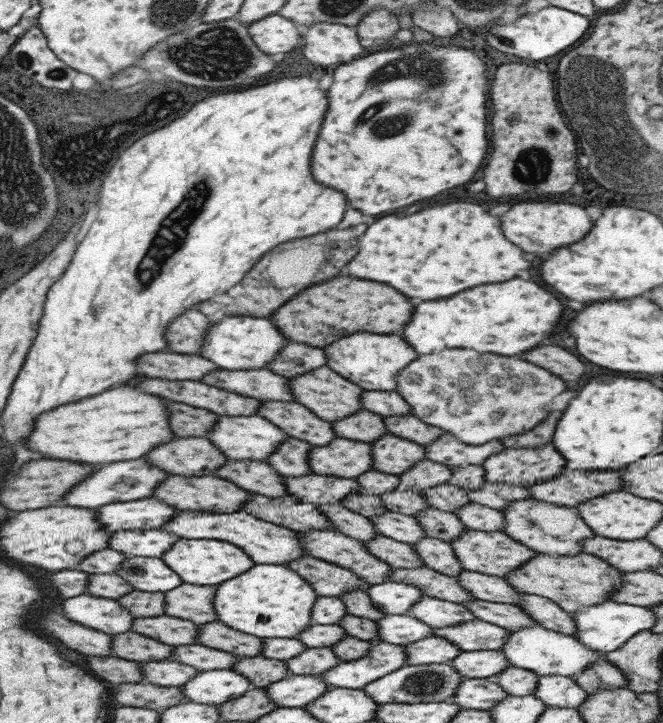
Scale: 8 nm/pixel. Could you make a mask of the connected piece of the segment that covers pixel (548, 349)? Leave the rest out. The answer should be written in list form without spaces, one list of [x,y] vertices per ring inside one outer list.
[[[537,346],[523,354],[523,360],[549,370],[561,380],[575,382],[585,374],[585,364],[559,346]]]

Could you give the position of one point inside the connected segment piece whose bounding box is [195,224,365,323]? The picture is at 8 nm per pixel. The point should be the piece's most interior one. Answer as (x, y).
(281, 272)

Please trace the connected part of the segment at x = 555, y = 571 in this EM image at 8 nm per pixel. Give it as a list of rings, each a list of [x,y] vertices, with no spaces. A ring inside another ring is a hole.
[[[536,552],[527,562],[508,572],[503,578],[516,591],[547,598],[565,612],[571,613],[599,602],[609,601],[610,594],[620,587],[622,572],[592,554],[580,552],[573,555],[553,555]]]

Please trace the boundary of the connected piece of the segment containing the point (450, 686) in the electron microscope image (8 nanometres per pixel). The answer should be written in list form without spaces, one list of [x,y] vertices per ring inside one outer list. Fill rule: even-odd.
[[[449,663],[403,665],[401,668],[366,684],[362,689],[368,697],[378,704],[449,702],[462,680],[463,677]]]

